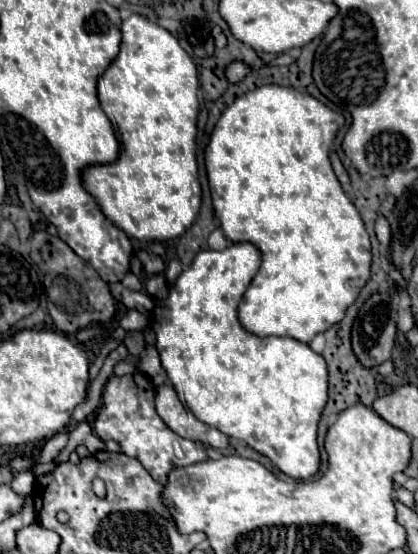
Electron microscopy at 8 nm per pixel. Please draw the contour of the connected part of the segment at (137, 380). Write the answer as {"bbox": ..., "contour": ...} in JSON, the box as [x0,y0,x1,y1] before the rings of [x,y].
{"bbox":[93,371,209,485],"contour":[[[141,371],[123,377],[113,375],[107,381],[103,391],[103,407],[99,409],[93,427],[103,441],[113,439],[119,443],[121,453],[139,459],[151,477],[161,485],[167,485],[167,477],[173,467],[187,467],[209,459],[203,443],[183,439],[163,423],[155,411],[155,385]]]}

